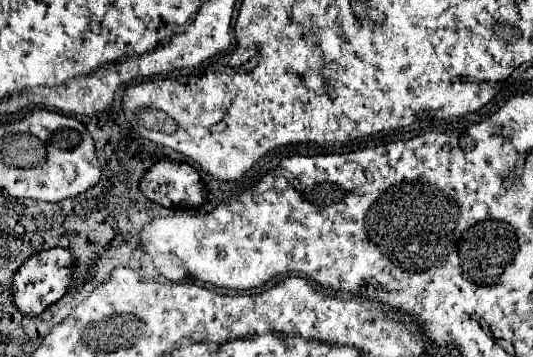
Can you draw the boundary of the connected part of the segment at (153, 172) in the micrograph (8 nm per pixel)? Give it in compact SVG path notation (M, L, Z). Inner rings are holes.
M159 160L141 178L139 190L165 208L197 208L207 190L195 168L183 162Z

